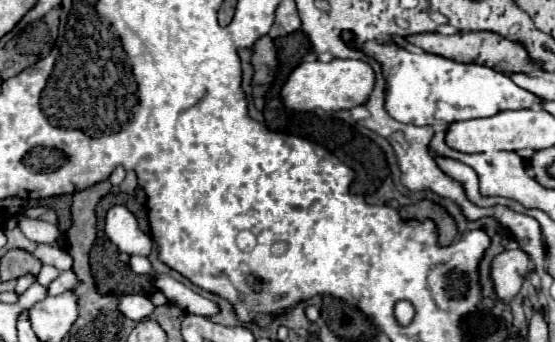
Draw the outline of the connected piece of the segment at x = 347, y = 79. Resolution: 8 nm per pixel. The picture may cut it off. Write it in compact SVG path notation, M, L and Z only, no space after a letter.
M313 54L305 56L297 68L291 70L287 82L281 88L281 102L285 108L295 112L311 112L315 108L337 112L337 110L351 110L359 104L365 104L371 90L373 90L375 74L371 66L363 60L329 60L321 62Z

